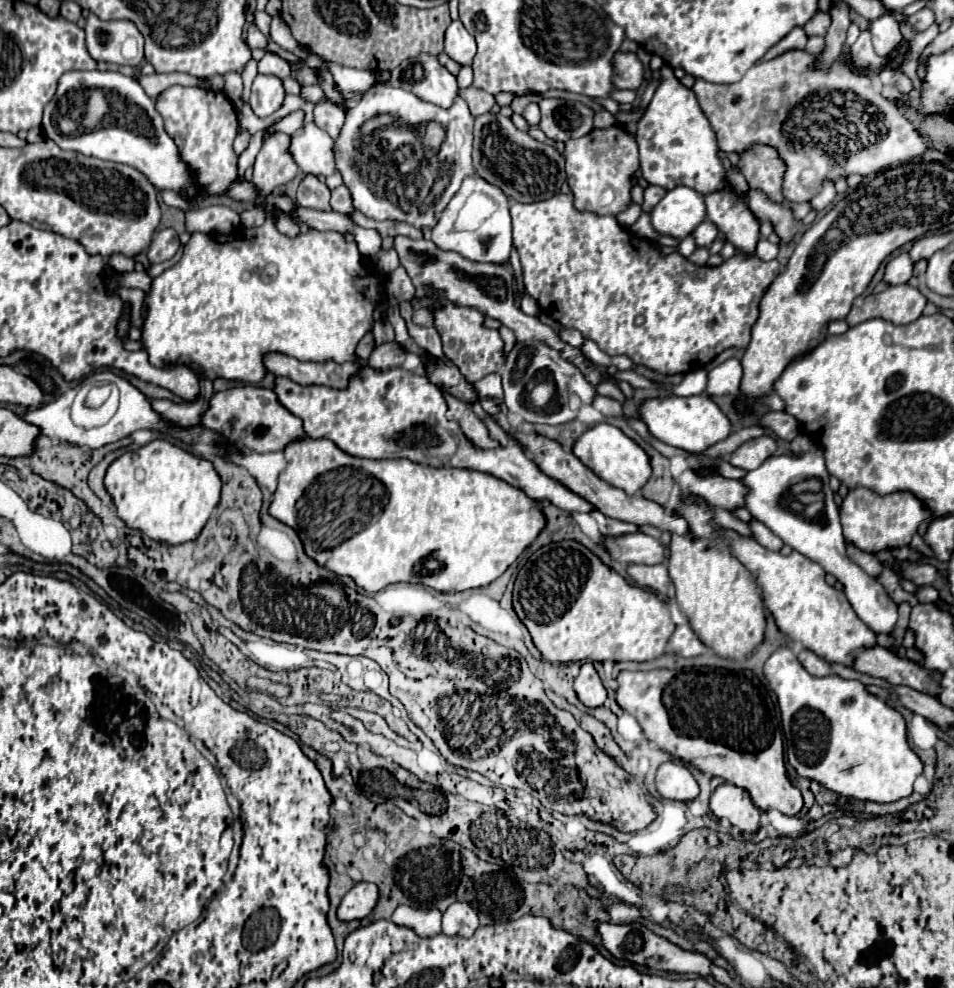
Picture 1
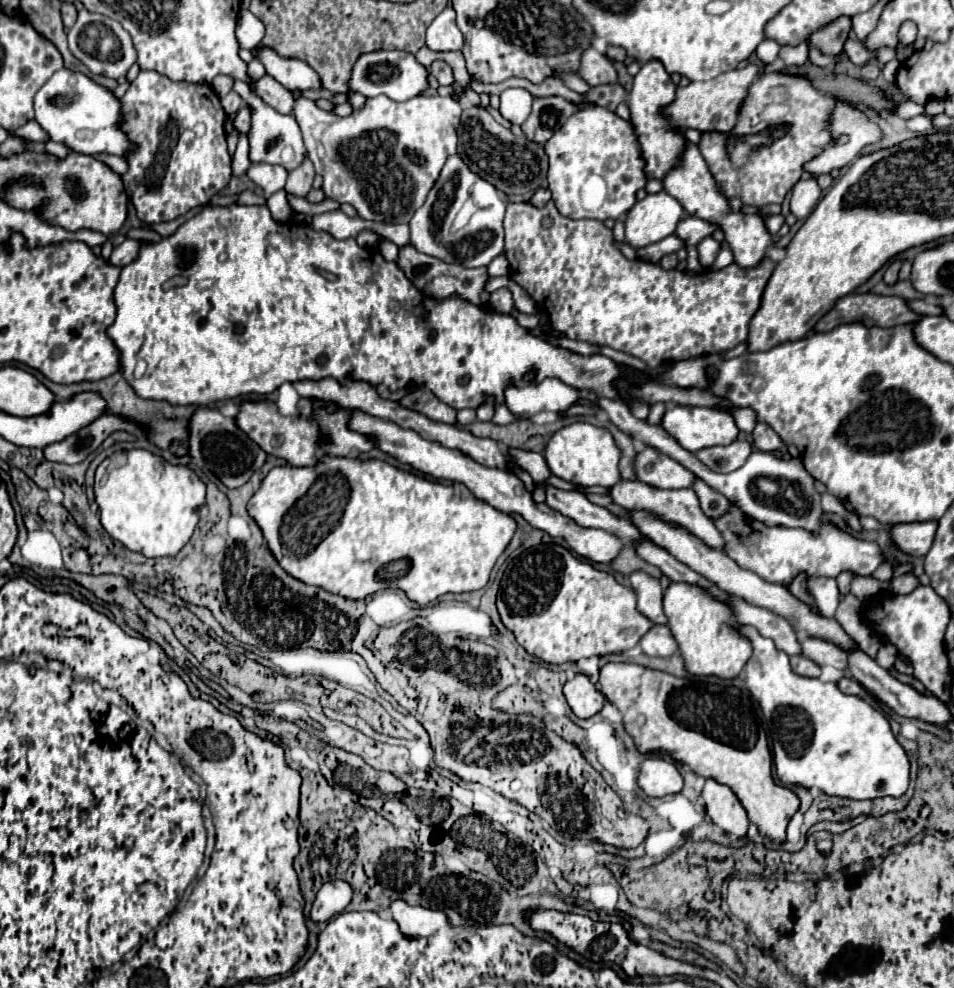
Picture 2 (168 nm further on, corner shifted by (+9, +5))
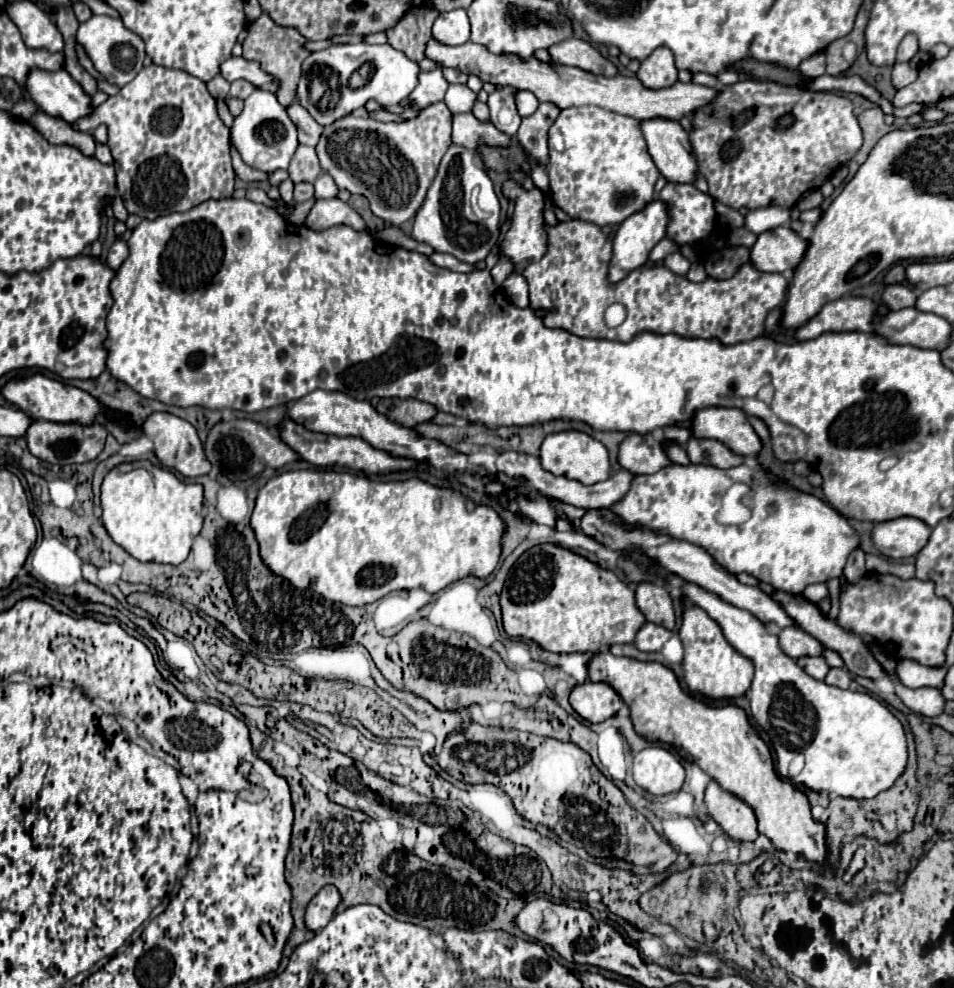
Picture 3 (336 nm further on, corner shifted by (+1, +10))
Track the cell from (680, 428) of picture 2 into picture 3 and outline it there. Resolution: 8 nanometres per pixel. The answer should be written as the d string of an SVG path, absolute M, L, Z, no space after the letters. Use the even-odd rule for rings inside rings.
M706 407L692 417L692 435L698 439L716 439L738 455L756 455L762 449L748 417L740 409Z

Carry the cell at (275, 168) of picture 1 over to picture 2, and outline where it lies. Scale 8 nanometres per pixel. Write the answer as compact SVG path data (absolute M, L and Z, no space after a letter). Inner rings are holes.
M242 106L238 112L236 112L236 118L234 118L234 128L242 134L248 134L250 130L250 110L246 106Z

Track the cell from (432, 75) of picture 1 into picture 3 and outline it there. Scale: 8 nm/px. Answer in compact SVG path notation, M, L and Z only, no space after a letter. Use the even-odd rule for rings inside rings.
M356 43L356 45L332 45L324 51L314 51L304 61L304 75L298 83L298 97L300 103L310 111L310 115L320 123L328 125L340 117L346 117L350 111L362 107L368 99L378 101L386 107L396 107L404 97L408 97L414 87L418 85L420 65L406 57L406 53L394 49L392 45L370 45L370 43ZM330 69L338 75L338 97L330 99L330 105L326 109L320 109L320 105L312 103L310 99L310 73Z

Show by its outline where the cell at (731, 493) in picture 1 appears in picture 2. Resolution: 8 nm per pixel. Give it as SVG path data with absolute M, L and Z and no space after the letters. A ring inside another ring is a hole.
M650 446L636 452L632 468L634 468L636 478L640 482L646 482L646 484L656 486L656 488L668 488L668 490L690 488L694 478L696 478L682 464L678 464L670 456L656 452Z

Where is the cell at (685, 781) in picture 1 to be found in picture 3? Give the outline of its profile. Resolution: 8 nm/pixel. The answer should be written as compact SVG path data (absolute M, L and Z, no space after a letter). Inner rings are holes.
M648 747L634 757L634 781L652 795L668 795L682 789L686 771L664 747Z

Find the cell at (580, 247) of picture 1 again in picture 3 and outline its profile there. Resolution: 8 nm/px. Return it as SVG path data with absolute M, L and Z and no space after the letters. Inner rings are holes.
M570 219L554 225L544 223L544 231L548 245L544 257L530 261L522 269L530 287L530 307L546 309L544 319L550 321L552 329L564 329L578 337L628 343L648 331L656 335L674 333L692 339L718 339L722 345L736 345L760 337L766 315L786 299L786 273L762 273L748 263L730 279L708 277L702 283L692 283L664 265L642 265L632 269L622 281L610 283L612 239L598 225ZM612 303L626 307L626 319L618 327L608 327L604 321L604 311Z

